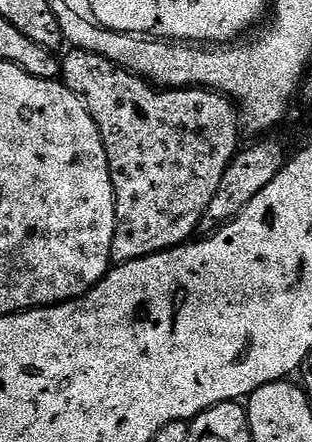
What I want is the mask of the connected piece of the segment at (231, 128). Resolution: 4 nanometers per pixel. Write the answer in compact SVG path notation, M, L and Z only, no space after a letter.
M92 51L68 52L61 59L61 82L89 109L101 133L111 170L115 194L112 264L137 261L188 242L196 234L199 222L204 222L209 201L213 201L225 169L240 150L241 127L235 104L218 91L202 87L160 89L142 75L134 75Z

